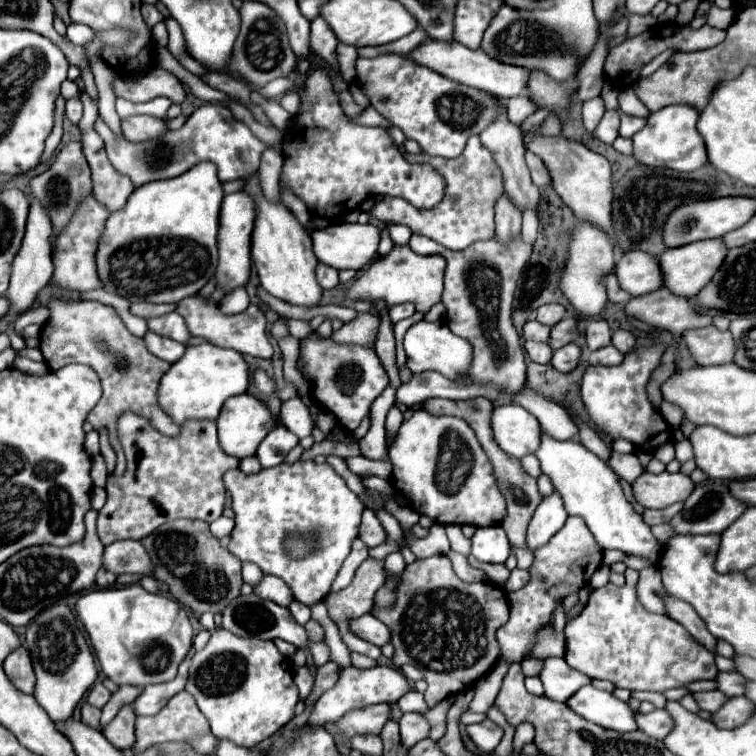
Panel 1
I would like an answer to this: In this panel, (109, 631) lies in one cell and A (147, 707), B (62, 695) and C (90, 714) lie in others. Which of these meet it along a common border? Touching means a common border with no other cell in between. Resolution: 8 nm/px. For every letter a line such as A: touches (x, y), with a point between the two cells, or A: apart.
A: touches (167, 680)
B: touches (85, 635)
C: apart

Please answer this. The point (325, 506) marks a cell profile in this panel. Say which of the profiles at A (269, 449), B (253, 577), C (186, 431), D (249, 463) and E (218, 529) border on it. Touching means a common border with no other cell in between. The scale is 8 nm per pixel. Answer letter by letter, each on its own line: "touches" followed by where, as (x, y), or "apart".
A: touches (273, 466)
B: touches (255, 564)
C: touches (225, 485)
D: touches (251, 473)
E: touches (233, 527)

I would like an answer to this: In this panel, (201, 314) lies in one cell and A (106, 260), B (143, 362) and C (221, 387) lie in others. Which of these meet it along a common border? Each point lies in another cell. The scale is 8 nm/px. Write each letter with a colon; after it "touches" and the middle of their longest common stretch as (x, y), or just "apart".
A: touches (185, 297)
B: apart
C: touches (226, 347)

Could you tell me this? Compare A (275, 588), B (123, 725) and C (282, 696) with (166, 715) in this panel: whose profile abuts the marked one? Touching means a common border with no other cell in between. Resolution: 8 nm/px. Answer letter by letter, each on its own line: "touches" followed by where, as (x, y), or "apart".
A: apart
B: touches (134, 733)
C: touches (201, 712)

